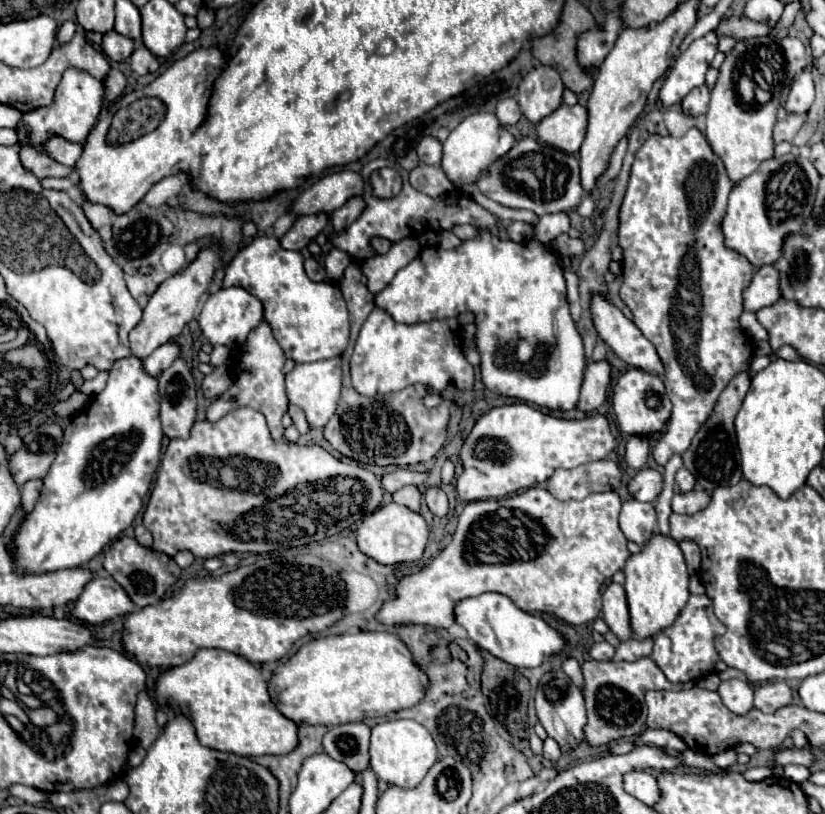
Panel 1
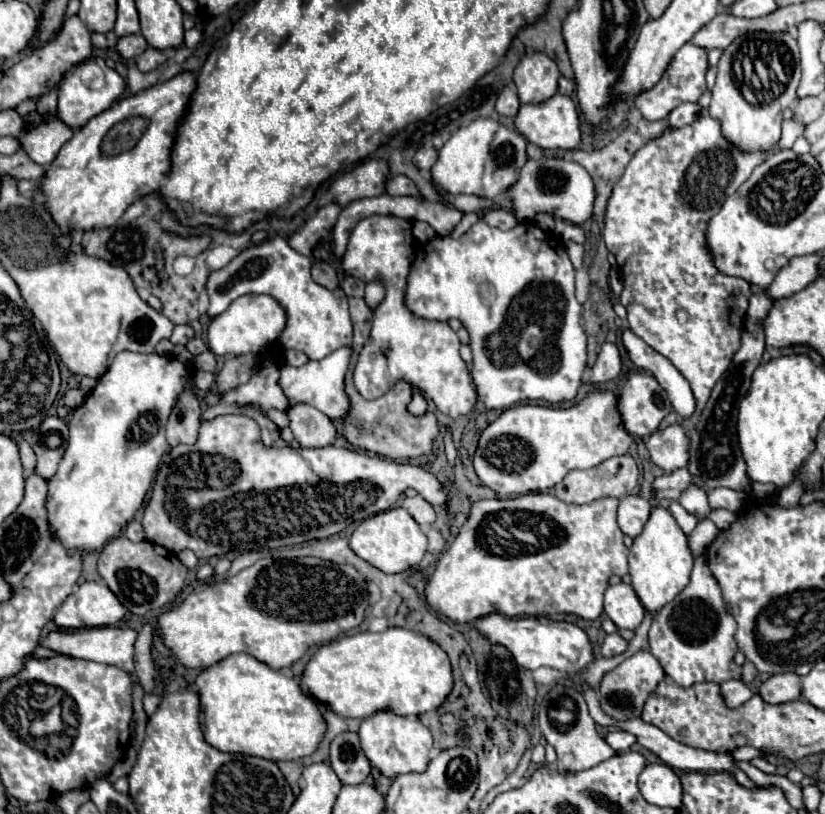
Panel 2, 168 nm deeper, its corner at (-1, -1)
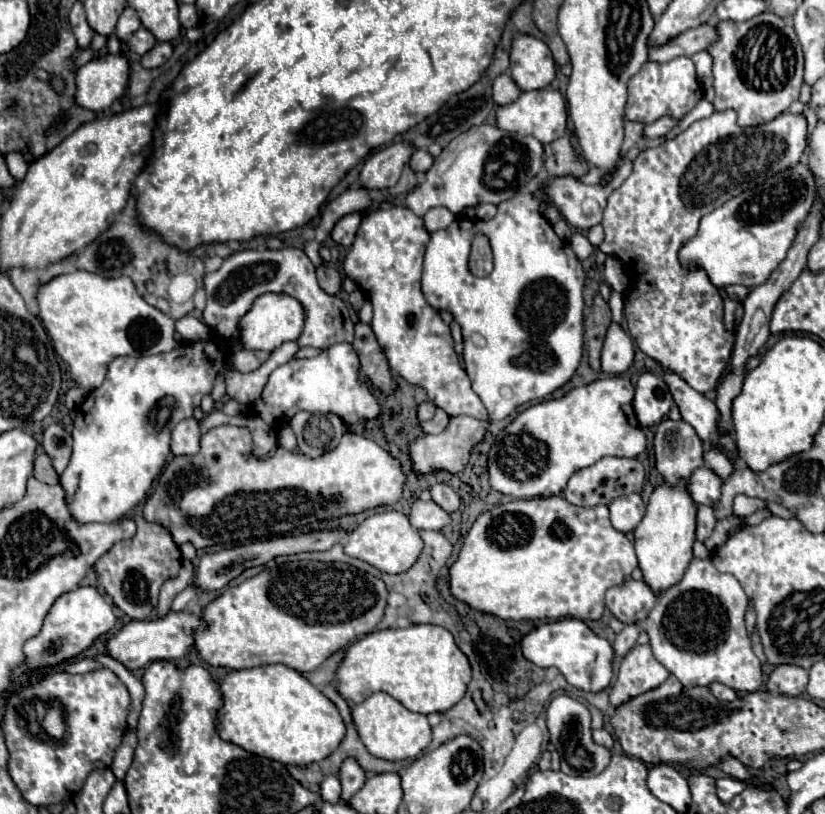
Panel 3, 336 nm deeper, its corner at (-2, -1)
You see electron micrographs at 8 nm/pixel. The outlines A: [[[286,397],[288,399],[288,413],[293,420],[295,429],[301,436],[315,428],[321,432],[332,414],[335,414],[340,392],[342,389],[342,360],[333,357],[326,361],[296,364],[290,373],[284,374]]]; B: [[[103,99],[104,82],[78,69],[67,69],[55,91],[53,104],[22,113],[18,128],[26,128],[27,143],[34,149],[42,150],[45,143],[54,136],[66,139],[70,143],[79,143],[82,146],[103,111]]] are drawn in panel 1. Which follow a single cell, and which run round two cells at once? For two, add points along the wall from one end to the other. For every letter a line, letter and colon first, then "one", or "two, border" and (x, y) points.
A: two, border (289, 405), (298, 406), (302, 410), (311, 428)
B: one

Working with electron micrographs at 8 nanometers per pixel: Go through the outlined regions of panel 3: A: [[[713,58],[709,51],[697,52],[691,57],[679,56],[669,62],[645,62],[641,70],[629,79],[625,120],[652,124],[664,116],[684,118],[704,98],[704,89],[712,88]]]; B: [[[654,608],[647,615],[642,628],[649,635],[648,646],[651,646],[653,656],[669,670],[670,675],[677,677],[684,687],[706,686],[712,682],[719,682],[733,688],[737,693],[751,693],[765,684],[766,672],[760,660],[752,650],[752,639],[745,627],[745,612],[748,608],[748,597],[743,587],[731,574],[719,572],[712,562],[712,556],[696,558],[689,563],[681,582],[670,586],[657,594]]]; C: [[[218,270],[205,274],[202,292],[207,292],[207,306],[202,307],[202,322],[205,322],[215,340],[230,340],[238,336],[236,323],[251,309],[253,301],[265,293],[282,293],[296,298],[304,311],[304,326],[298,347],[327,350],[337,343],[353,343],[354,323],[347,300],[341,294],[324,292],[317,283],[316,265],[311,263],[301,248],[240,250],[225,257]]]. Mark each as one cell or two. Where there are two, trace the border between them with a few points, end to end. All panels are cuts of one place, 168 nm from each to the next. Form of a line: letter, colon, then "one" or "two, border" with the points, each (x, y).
A: two, border (691, 57), (690, 59), (694, 63), (696, 78), (703, 89)
B: one
C: one

